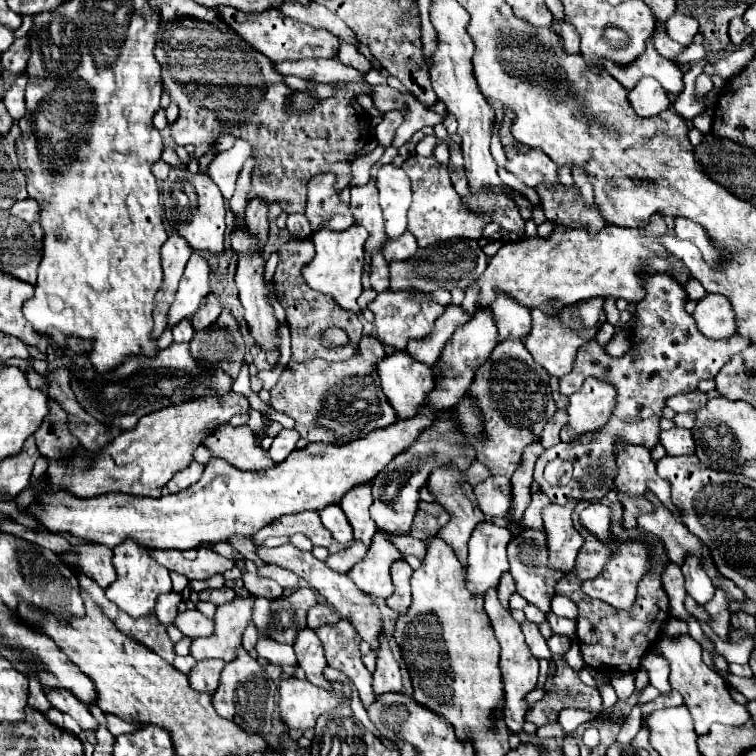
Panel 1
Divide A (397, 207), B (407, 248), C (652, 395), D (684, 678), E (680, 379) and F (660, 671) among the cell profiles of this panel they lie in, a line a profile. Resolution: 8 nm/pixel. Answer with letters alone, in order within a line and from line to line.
A
B
C E
D
F

